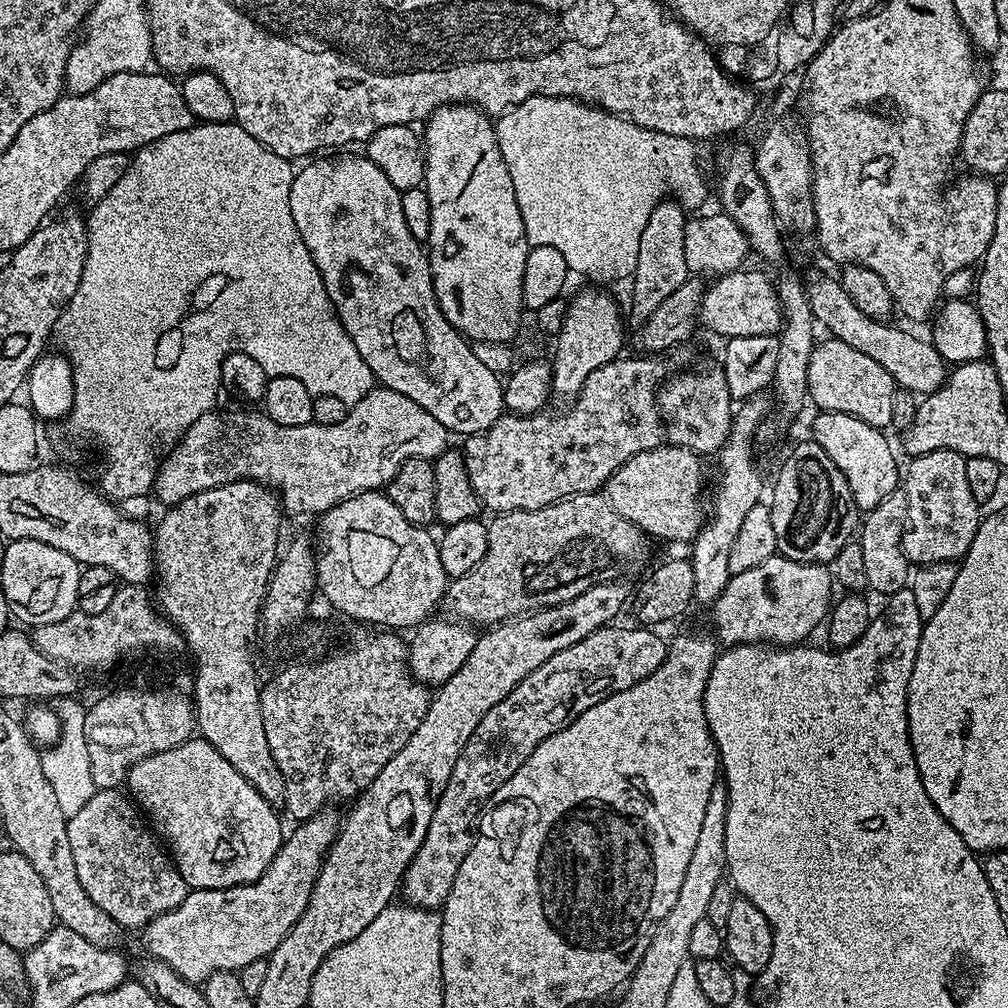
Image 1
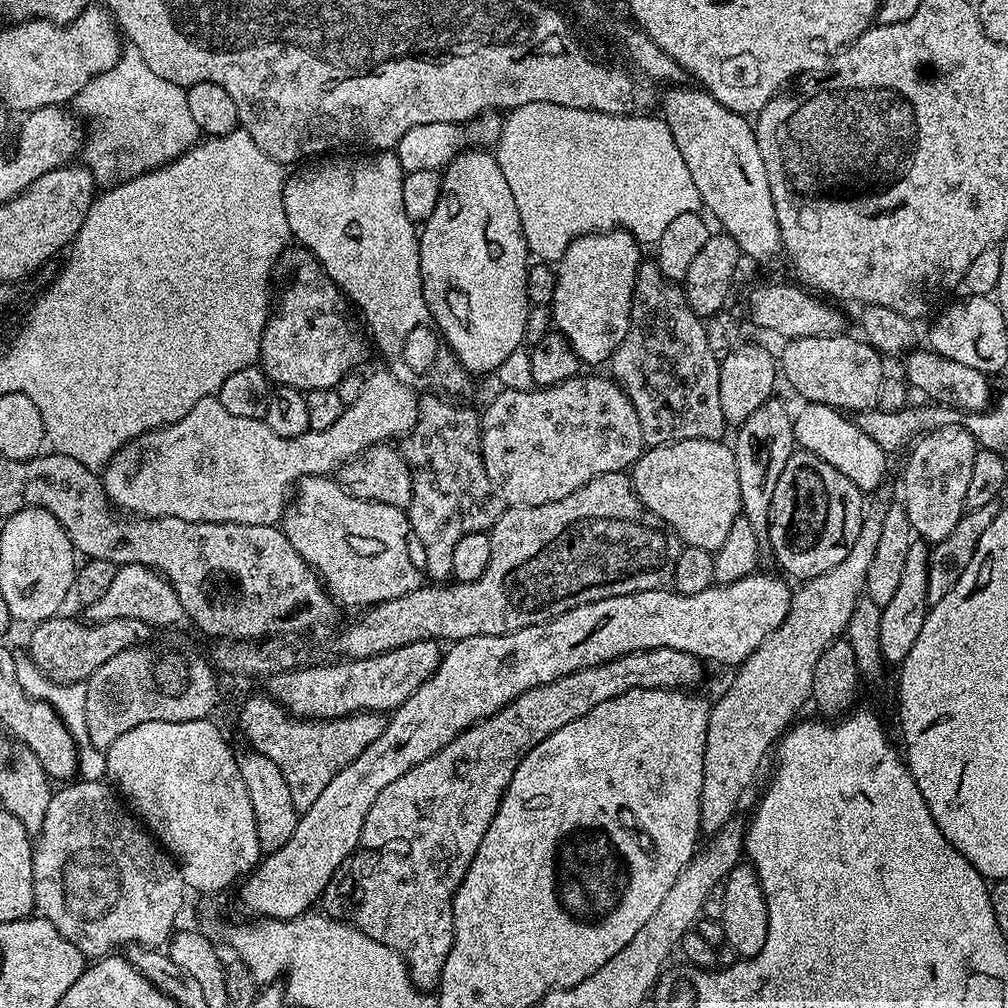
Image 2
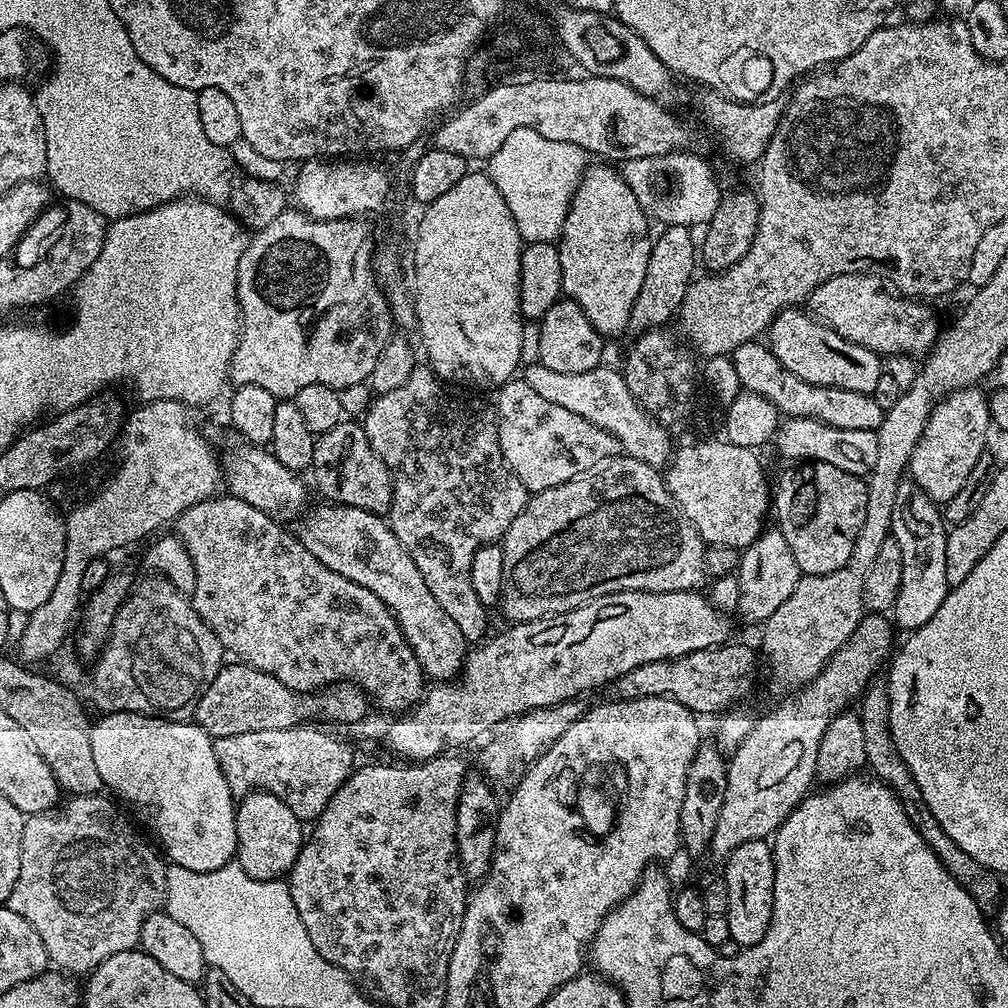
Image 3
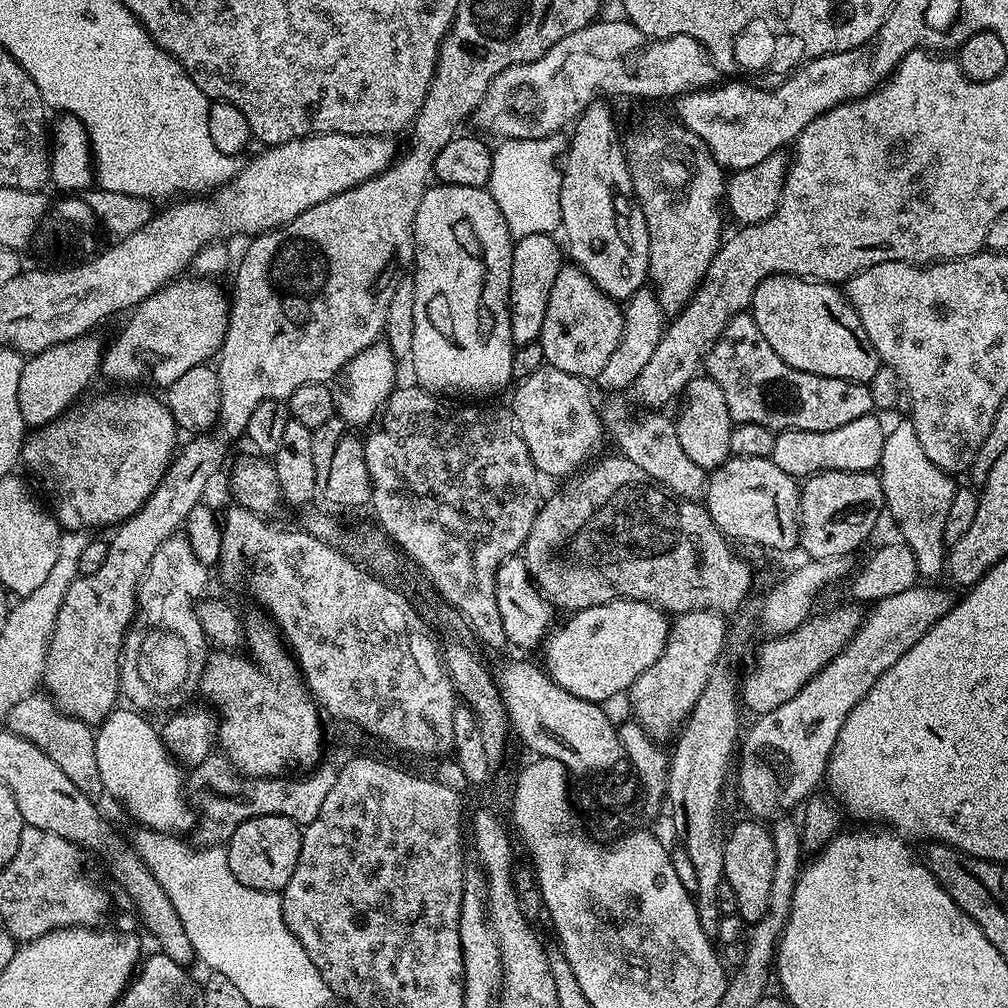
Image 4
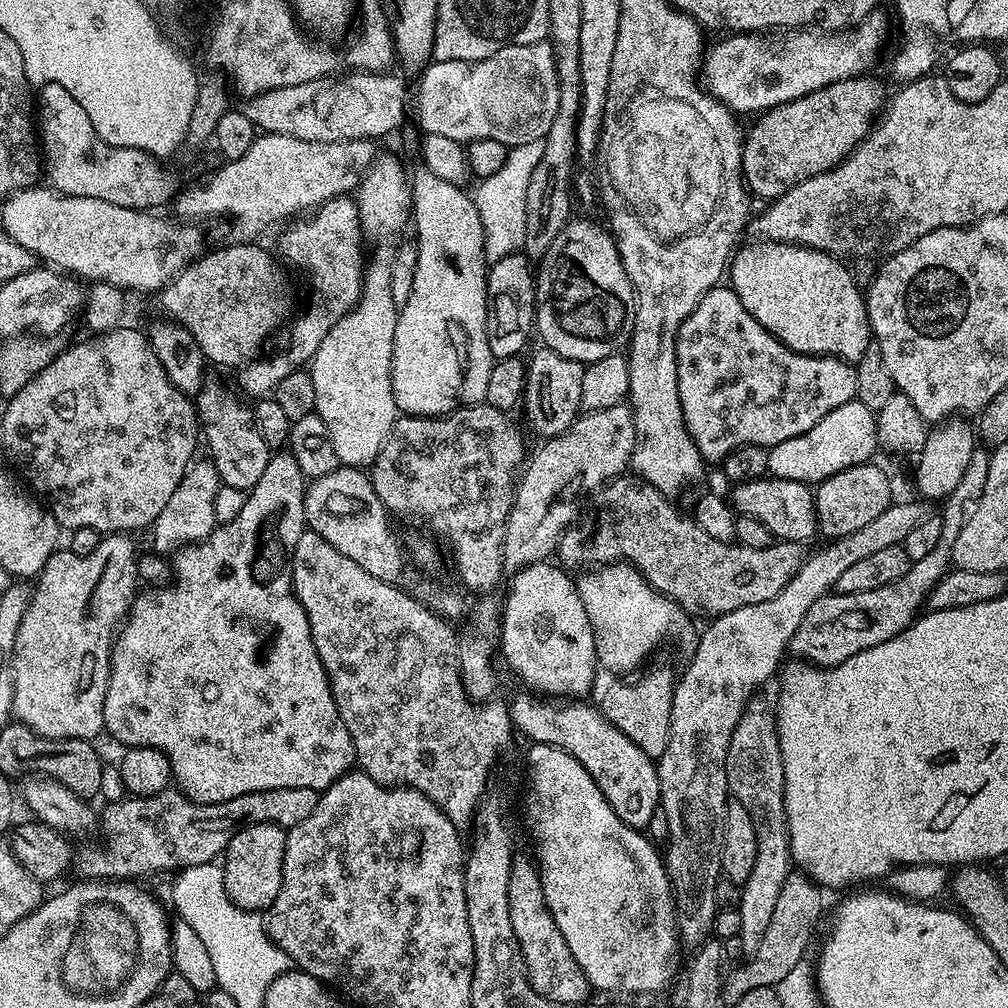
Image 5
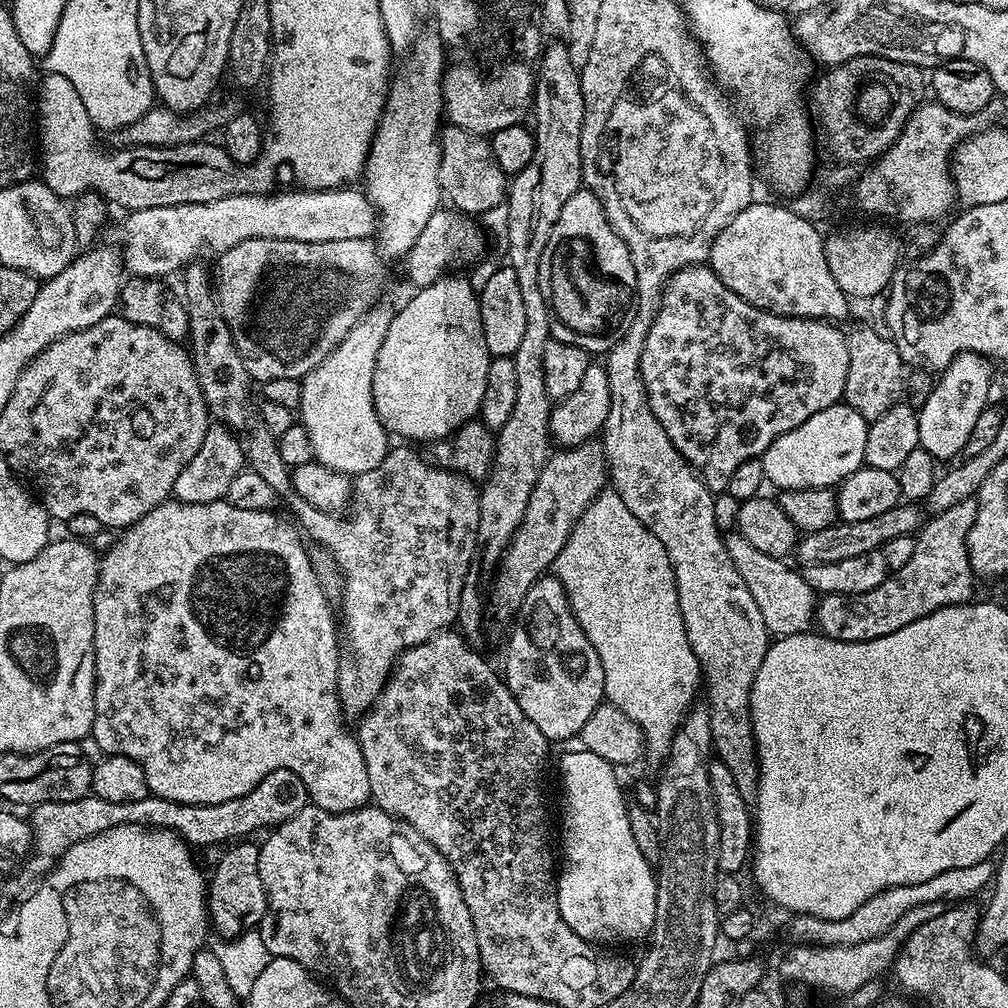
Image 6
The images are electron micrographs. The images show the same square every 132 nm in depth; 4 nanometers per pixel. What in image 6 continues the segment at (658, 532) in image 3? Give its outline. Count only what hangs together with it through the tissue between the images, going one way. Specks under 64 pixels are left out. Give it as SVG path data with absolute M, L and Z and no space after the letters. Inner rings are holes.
M901 502L890 510L885 510L882 514L878 514L875 518L866 518L862 522L840 520L830 526L826 526L826 530L803 533L795 547L794 556L800 559L799 563L801 565L843 562L846 558L855 558L857 554L870 554L871 552L881 551L884 544L890 542L890 538L919 533L925 520L925 509L919 503Z

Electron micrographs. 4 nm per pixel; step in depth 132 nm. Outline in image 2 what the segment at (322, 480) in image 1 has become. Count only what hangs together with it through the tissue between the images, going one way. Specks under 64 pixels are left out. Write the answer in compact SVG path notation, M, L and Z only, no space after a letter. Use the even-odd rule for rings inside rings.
M381 370L361 383L358 398L345 407L342 418L334 426L321 432L309 430L298 434L298 438L278 438L263 420L237 418L222 406L219 398L207 396L186 418L155 432L146 432L112 455L112 461L102 470L104 493L121 513L136 518L153 520L165 516L211 524L279 525L301 480L307 476L328 476L367 448L407 436L416 425L419 409L420 401L414 389L398 382L392 372Z

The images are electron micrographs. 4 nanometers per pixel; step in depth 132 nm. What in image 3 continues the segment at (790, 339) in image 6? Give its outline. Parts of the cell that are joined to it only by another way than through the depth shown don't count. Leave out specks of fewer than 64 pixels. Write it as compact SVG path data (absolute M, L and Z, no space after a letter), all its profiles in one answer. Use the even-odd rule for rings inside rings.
M759 339L742 342L731 352L730 357L740 379L740 387L745 392L753 392L766 398L785 417L814 418L818 422L826 422L830 426L838 426L838 430L870 430L879 428L886 409L874 402L872 393L858 390L842 390L838 386L818 386L798 378L798 374L790 374L778 362L771 348Z

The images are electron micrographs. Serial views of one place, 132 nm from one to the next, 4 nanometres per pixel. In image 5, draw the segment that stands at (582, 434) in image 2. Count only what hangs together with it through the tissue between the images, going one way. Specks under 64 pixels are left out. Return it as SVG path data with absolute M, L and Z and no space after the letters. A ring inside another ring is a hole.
M540 346L527 361L528 377L524 387L522 409L528 415L528 424L540 438L561 436L582 412L582 374L585 365L574 358L562 358L554 350Z

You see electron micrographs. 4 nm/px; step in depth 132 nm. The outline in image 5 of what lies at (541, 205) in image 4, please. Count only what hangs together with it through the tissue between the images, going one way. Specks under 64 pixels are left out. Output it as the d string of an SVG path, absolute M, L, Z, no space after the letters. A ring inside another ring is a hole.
M544 141L526 142L517 148L508 149L508 157L502 167L490 178L479 181L475 186L474 199L478 206L478 216L482 218L484 231L484 253L488 261L506 258L510 254L521 251L526 238L526 194L530 186L530 178L542 162Z

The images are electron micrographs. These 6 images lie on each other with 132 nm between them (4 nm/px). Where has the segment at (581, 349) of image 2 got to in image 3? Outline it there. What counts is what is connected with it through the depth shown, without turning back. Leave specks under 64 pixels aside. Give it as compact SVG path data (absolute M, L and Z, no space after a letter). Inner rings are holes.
M604 162L585 167L584 177L576 187L576 193L568 207L564 225L558 237L558 247L562 258L563 295L573 300L586 314L590 326L598 330L601 336L611 338L628 328L628 319L634 310L638 290L646 279L646 262L650 262L650 250L653 237L648 236L650 217L638 202L634 190L626 183L623 175L615 167Z

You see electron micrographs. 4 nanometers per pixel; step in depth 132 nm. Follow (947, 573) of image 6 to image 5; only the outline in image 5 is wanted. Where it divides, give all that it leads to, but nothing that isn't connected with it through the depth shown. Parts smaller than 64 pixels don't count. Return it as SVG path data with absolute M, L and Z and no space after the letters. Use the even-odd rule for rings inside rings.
M977 450L970 454L970 463L962 474L962 482L958 482L958 486L954 486L951 494L942 501L944 525L938 538L938 546L934 546L934 550L930 550L926 558L911 561L902 578L886 582L886 586L878 586L878 590L862 590L858 594L836 592L818 598L818 602L814 602L810 610L806 610L806 618L802 618L802 626L798 626L792 639L791 651L796 651L801 661L814 664L818 668L833 668L846 662L846 658L854 658L854 654L862 650L870 650L870 646L878 646L902 634L902 630L911 626L925 607L930 590L934 590L936 583L949 571L952 543L954 538L958 538L970 514L974 514L978 498L982 498L986 474L990 474L990 455L987 451Z

